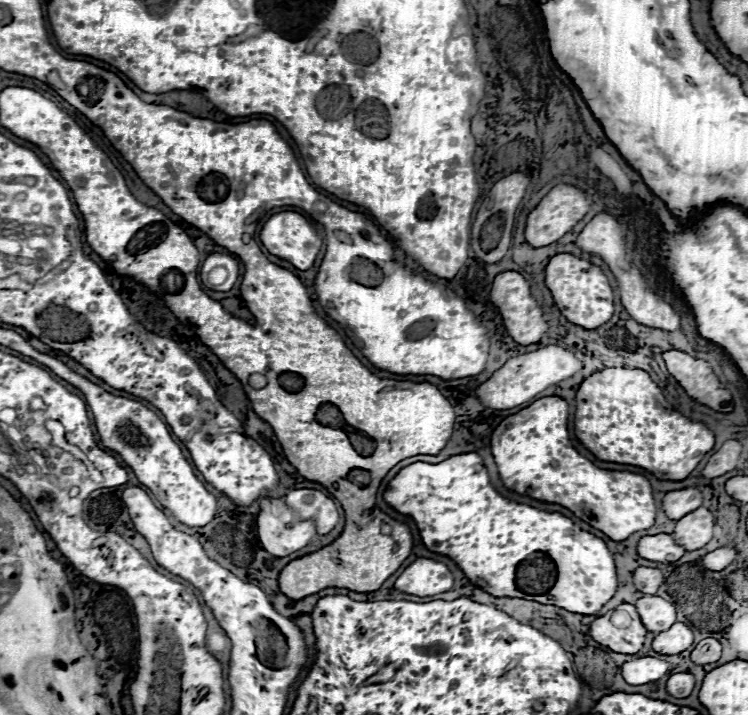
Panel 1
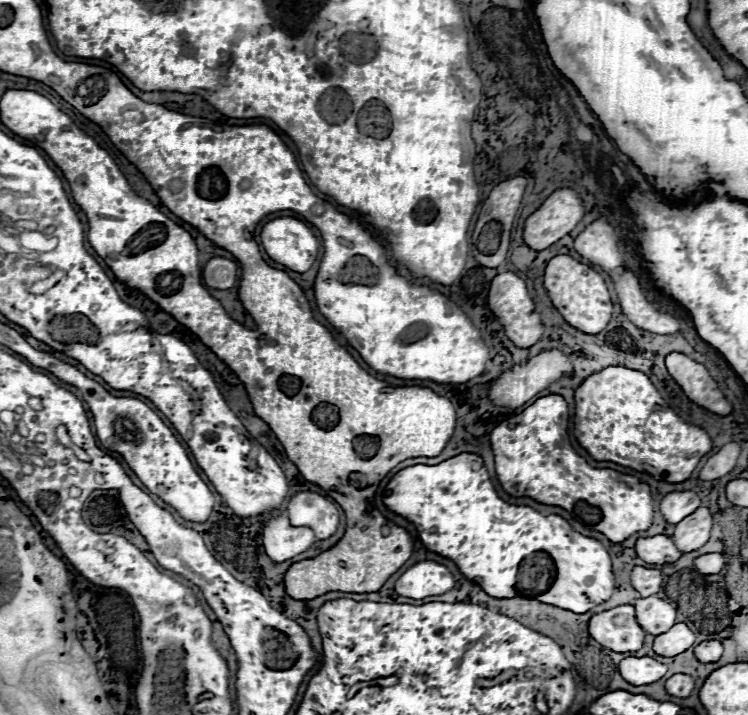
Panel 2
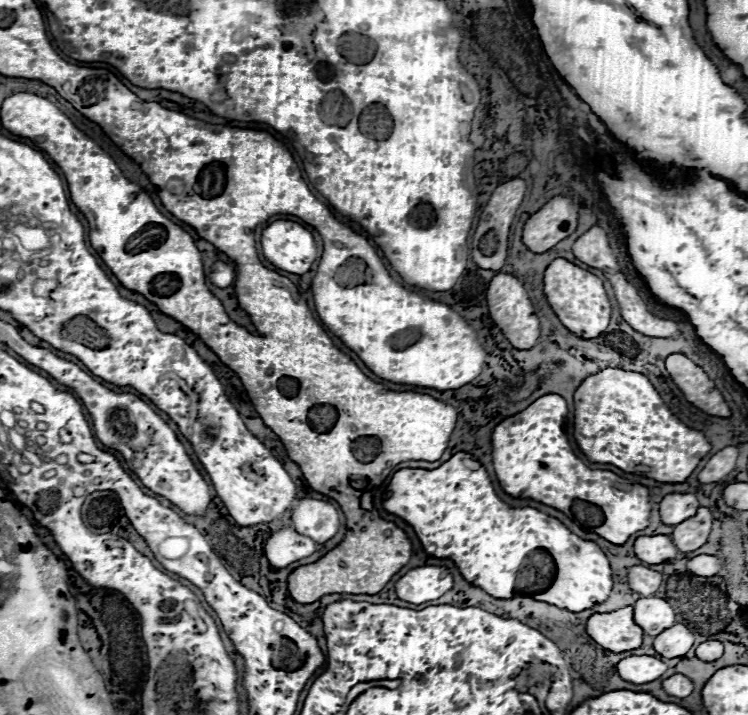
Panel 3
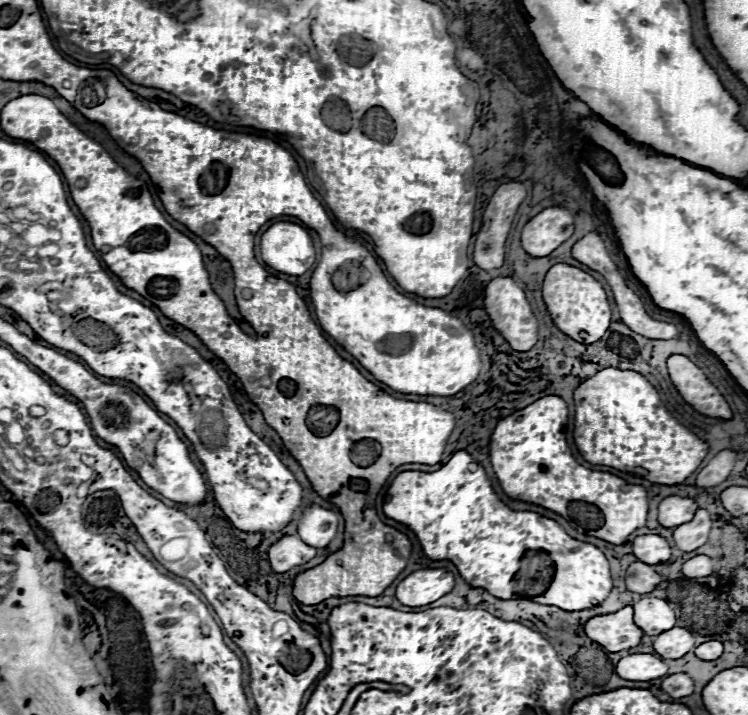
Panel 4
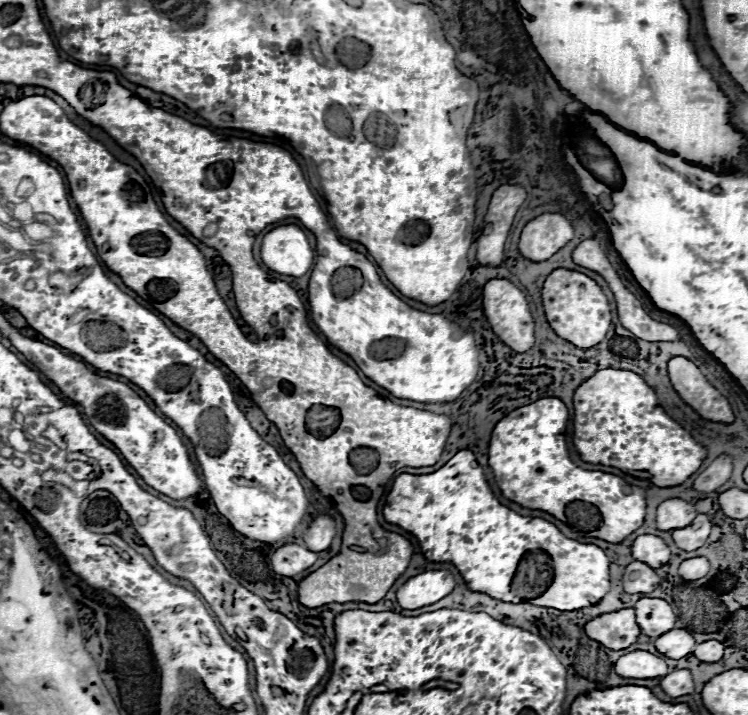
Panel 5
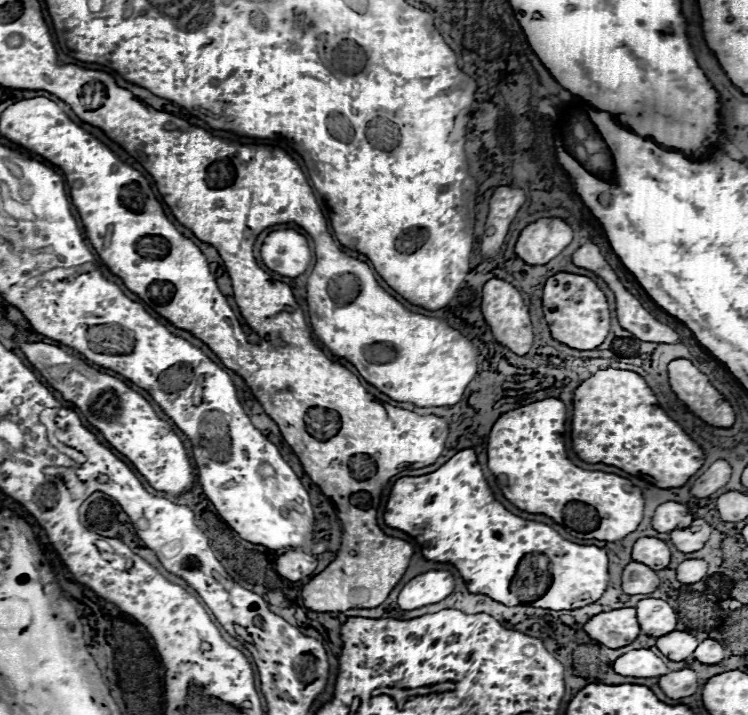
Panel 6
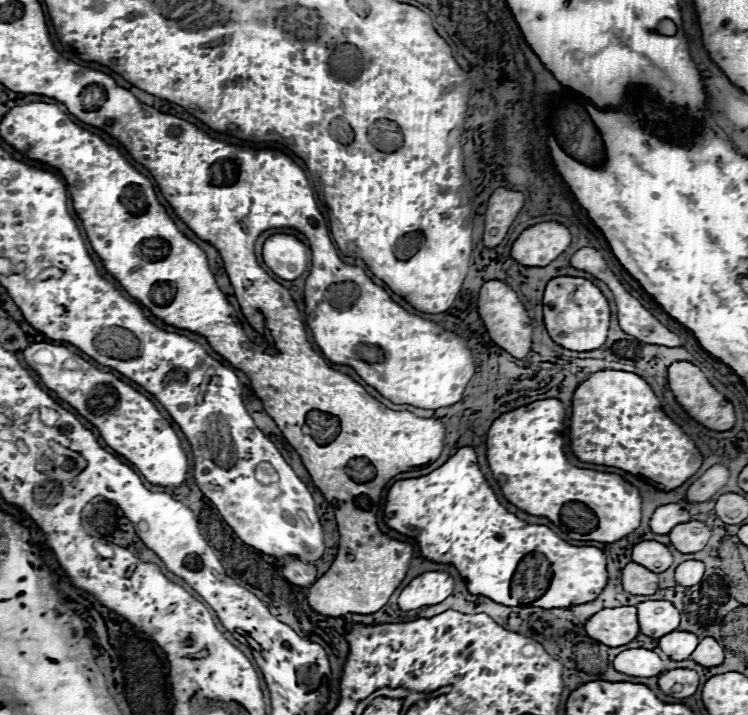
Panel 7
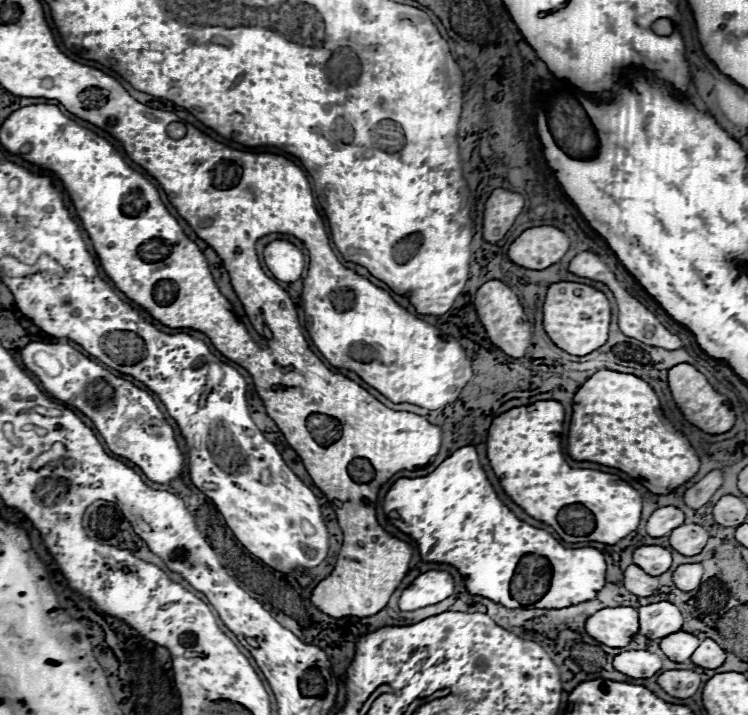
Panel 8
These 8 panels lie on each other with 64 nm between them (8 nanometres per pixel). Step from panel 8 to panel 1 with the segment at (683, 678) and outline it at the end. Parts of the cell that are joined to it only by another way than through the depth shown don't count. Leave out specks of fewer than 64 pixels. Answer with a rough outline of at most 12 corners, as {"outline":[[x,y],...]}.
{"outline":[[672,674],[666,682],[674,698],[686,698],[694,690],[694,676]]}

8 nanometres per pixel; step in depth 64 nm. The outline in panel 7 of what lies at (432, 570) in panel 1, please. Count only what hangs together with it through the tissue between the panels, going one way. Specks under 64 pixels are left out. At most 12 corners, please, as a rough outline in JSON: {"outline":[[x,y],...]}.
{"outline":[[424,572],[400,594],[400,610],[440,604],[454,590],[446,572]]}

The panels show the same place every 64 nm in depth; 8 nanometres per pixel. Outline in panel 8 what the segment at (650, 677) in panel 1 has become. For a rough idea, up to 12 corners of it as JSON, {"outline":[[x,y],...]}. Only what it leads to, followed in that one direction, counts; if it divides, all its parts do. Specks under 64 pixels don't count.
{"outline":[[628,650],[614,668],[630,678],[650,678],[662,662],[648,650]]}

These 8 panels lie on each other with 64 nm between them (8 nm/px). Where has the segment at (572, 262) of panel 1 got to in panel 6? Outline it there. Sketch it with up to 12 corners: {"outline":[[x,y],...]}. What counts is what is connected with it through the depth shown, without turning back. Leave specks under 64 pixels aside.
{"outline":[[560,272],[544,286],[552,338],[594,350],[608,336],[604,292]]}

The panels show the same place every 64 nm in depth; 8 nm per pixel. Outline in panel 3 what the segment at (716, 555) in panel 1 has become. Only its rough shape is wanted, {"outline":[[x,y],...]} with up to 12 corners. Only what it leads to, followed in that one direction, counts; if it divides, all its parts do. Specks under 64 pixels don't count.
{"outline":[[710,554],[688,560],[686,572],[694,576],[714,576],[720,560]]}

